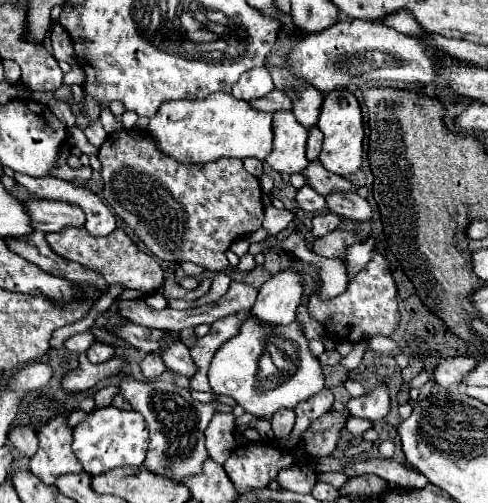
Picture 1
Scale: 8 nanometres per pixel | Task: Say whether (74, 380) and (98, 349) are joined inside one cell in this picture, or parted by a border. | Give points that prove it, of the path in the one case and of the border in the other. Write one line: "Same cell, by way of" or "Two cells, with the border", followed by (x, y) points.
Two cells, with the border (86, 353), (87, 359), (91, 363), (94, 363), (95, 365), (105, 363), (105, 361), (112, 359), (114, 356)

